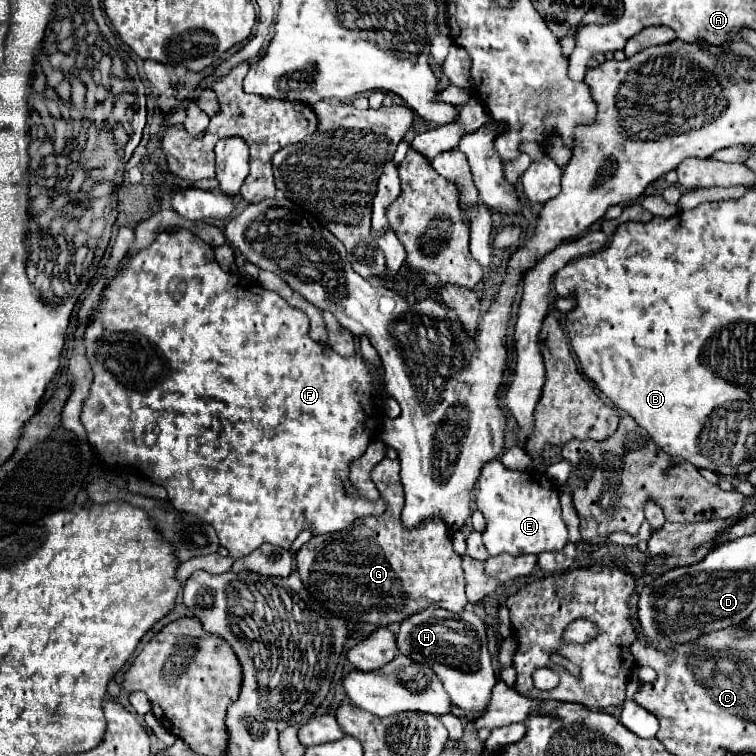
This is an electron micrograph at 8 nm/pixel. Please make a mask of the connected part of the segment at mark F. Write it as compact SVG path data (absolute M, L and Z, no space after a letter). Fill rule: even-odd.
M174 228L172 232L162 232L158 234L156 242L150 244L144 252L138 252L136 256L130 258L128 266L112 280L112 284L108 286L106 290L106 296L102 300L102 310L100 314L96 316L96 320L88 326L86 330L86 338L84 338L84 344L86 344L86 358L92 366L92 372L94 372L94 382L90 386L90 396L84 400L82 404L82 414L80 414L80 422L82 426L86 428L88 432L88 440L90 444L98 450L100 456L100 462L114 468L114 462L120 466L120 468L134 468L138 470L140 474L144 474L148 480L152 480L154 484L158 486L164 486L166 492L168 492L168 500L172 502L172 506L176 510L182 510L182 512L188 512L188 514L196 514L200 516L200 520L206 520L208 524L212 524L220 536L220 544L224 548L230 550L230 556L232 558L242 558L242 556L248 556L250 552L254 552L258 546L262 546L264 542L270 542L270 544L276 544L276 546L282 546L282 548L290 548L290 544L296 540L296 536L302 532L302 530L310 530L312 534L330 534L330 532L338 532L338 530L344 530L348 528L354 520L358 518L364 518L364 516L380 516L384 510L386 510L386 500L380 498L380 500L368 500L364 496L358 494L358 488L350 482L350 464L352 460L360 458L368 444L374 440L376 432L382 428L382 376L378 370L374 370L372 366L368 366L358 354L356 356L350 356L350 358L344 358L340 356L338 352L334 352L328 344L318 344L310 338L308 334L308 316L300 310L300 308L294 308L294 306L288 306L284 302L284 298L280 298L276 292L270 292L270 290L264 290L262 286L258 286L258 282L254 278L246 278L244 274L240 272L224 272L216 260L214 260L214 252L212 252L212 246L208 246L206 242L202 242L196 234L192 234L190 230L184 230L184 228Z

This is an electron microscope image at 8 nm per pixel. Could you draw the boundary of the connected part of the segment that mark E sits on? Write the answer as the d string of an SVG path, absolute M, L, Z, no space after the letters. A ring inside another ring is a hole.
M498 458L484 466L476 486L476 504L486 518L482 542L488 556L502 552L512 556L556 552L568 544L568 530L560 514L560 500L556 484L538 470L510 470Z

